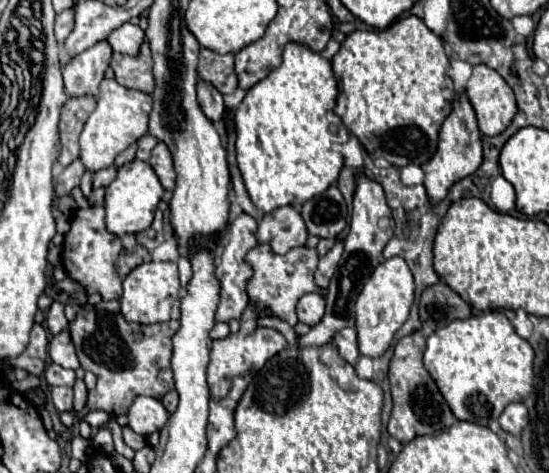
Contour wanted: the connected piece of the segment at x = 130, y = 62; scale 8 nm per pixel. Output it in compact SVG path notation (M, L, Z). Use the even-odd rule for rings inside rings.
M147 43L141 45L141 53L137 57L113 53L113 59L111 59L111 69L115 71L115 79L121 85L149 93L149 95L155 89L151 67L153 67L153 61L151 61Z

